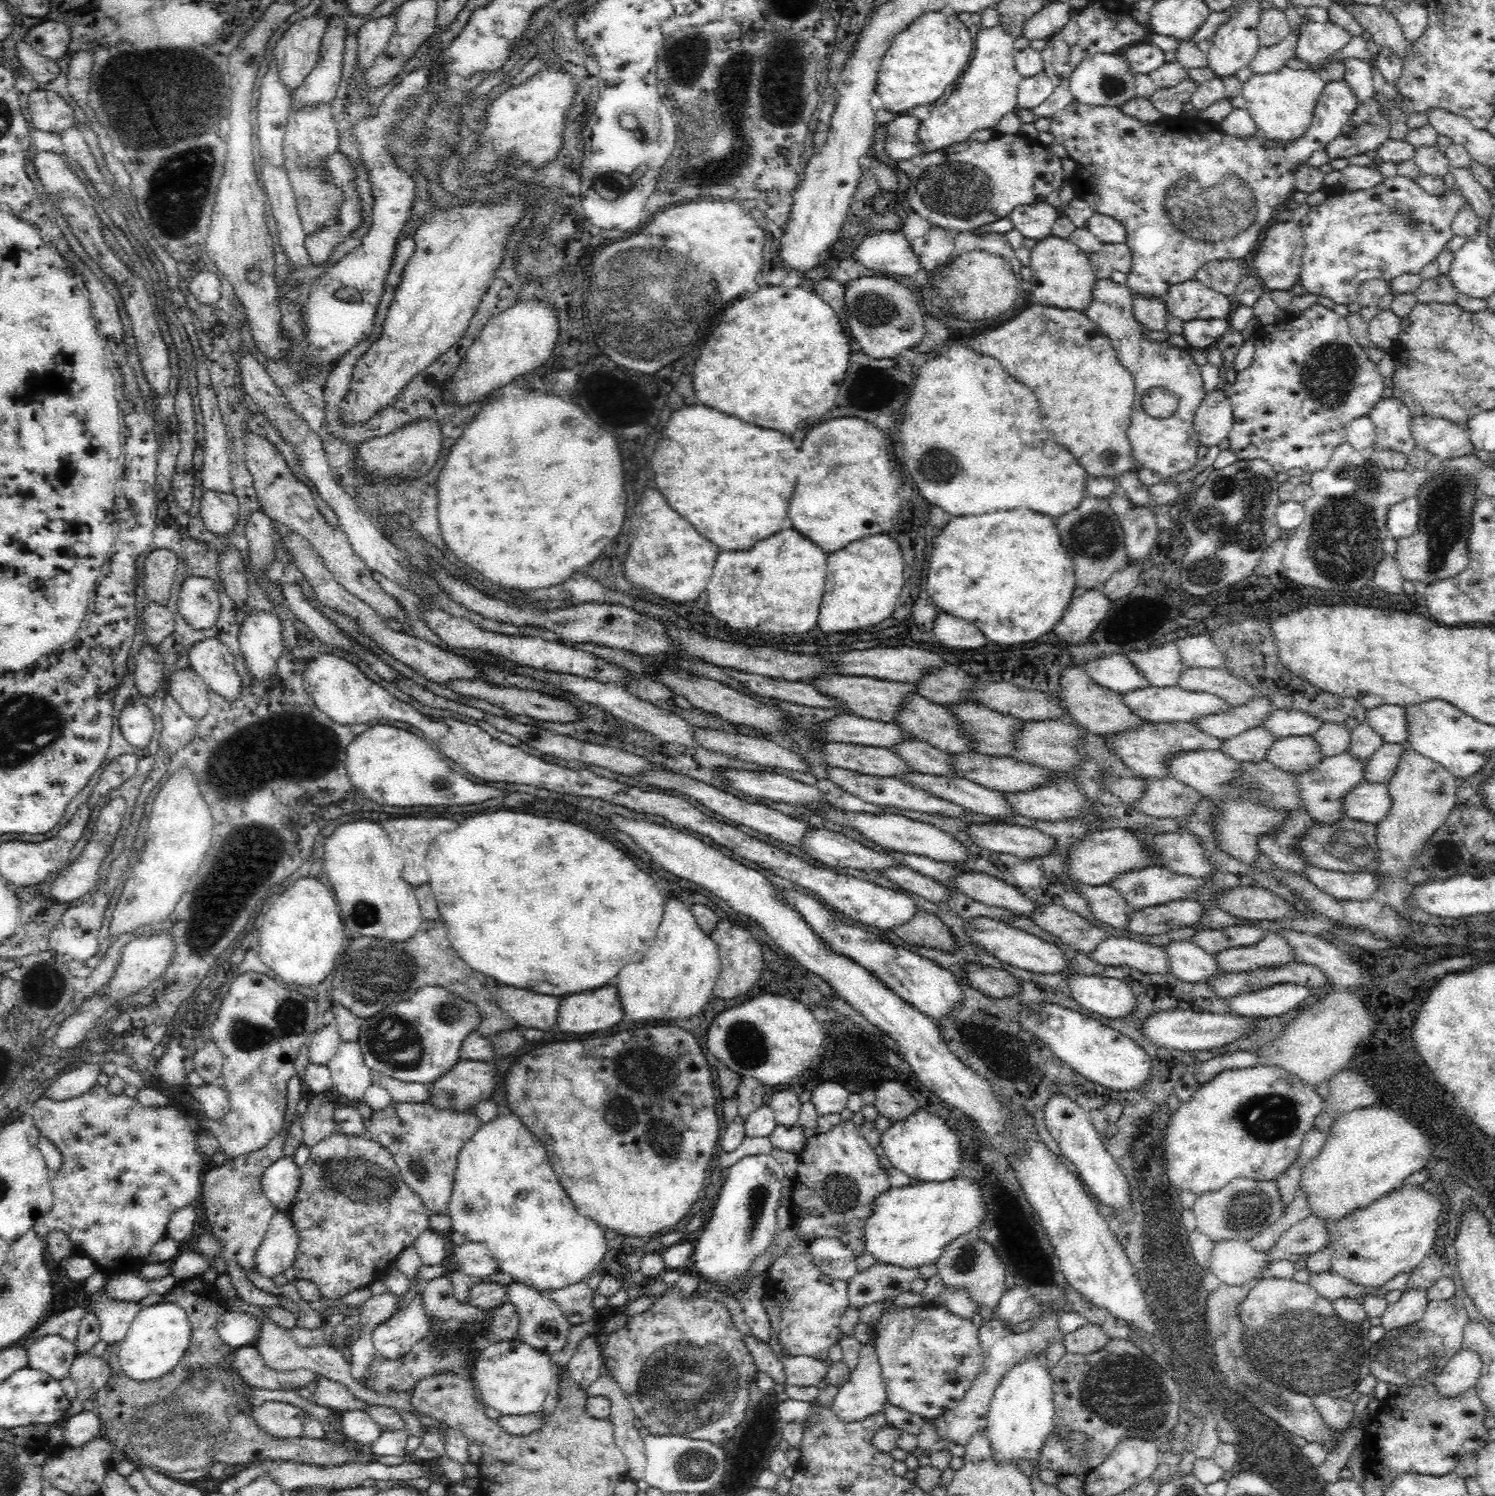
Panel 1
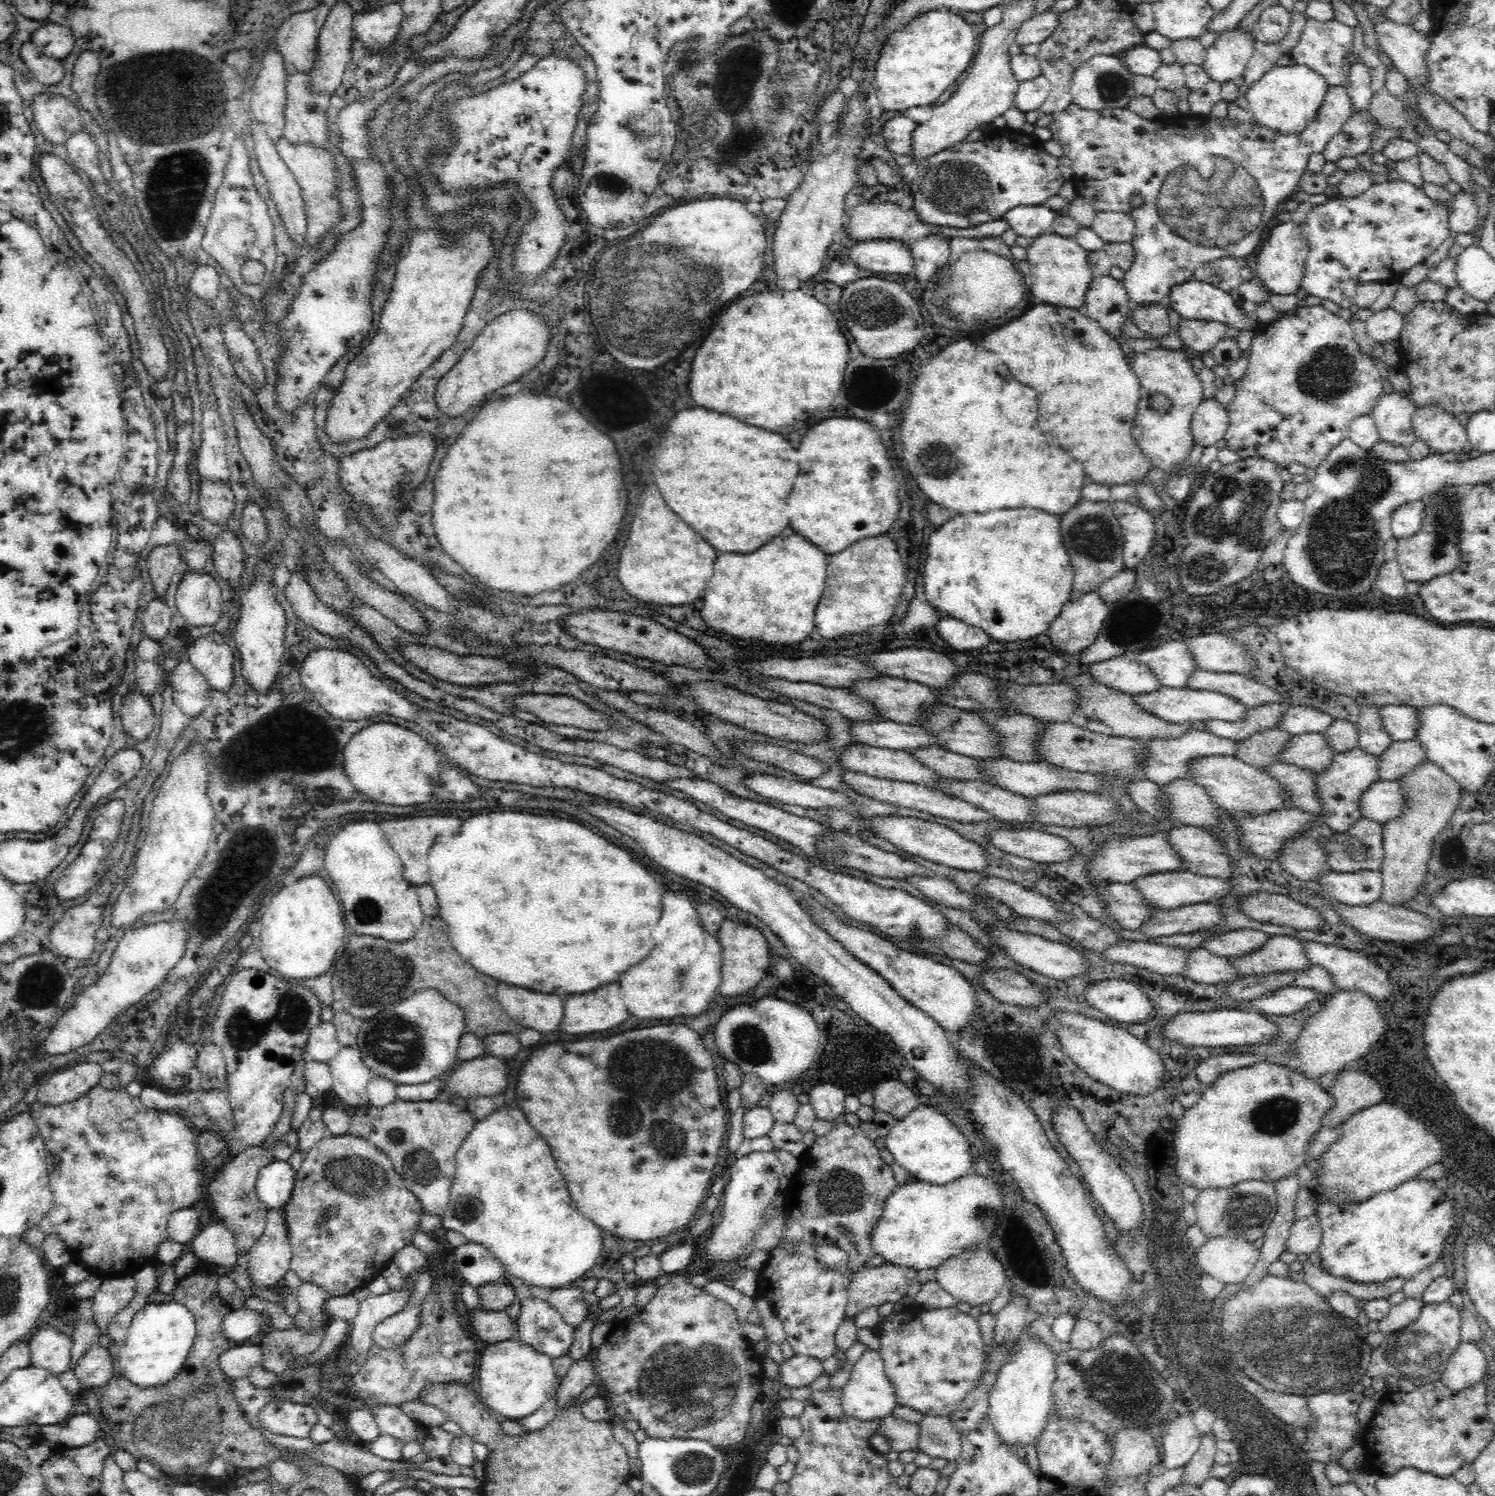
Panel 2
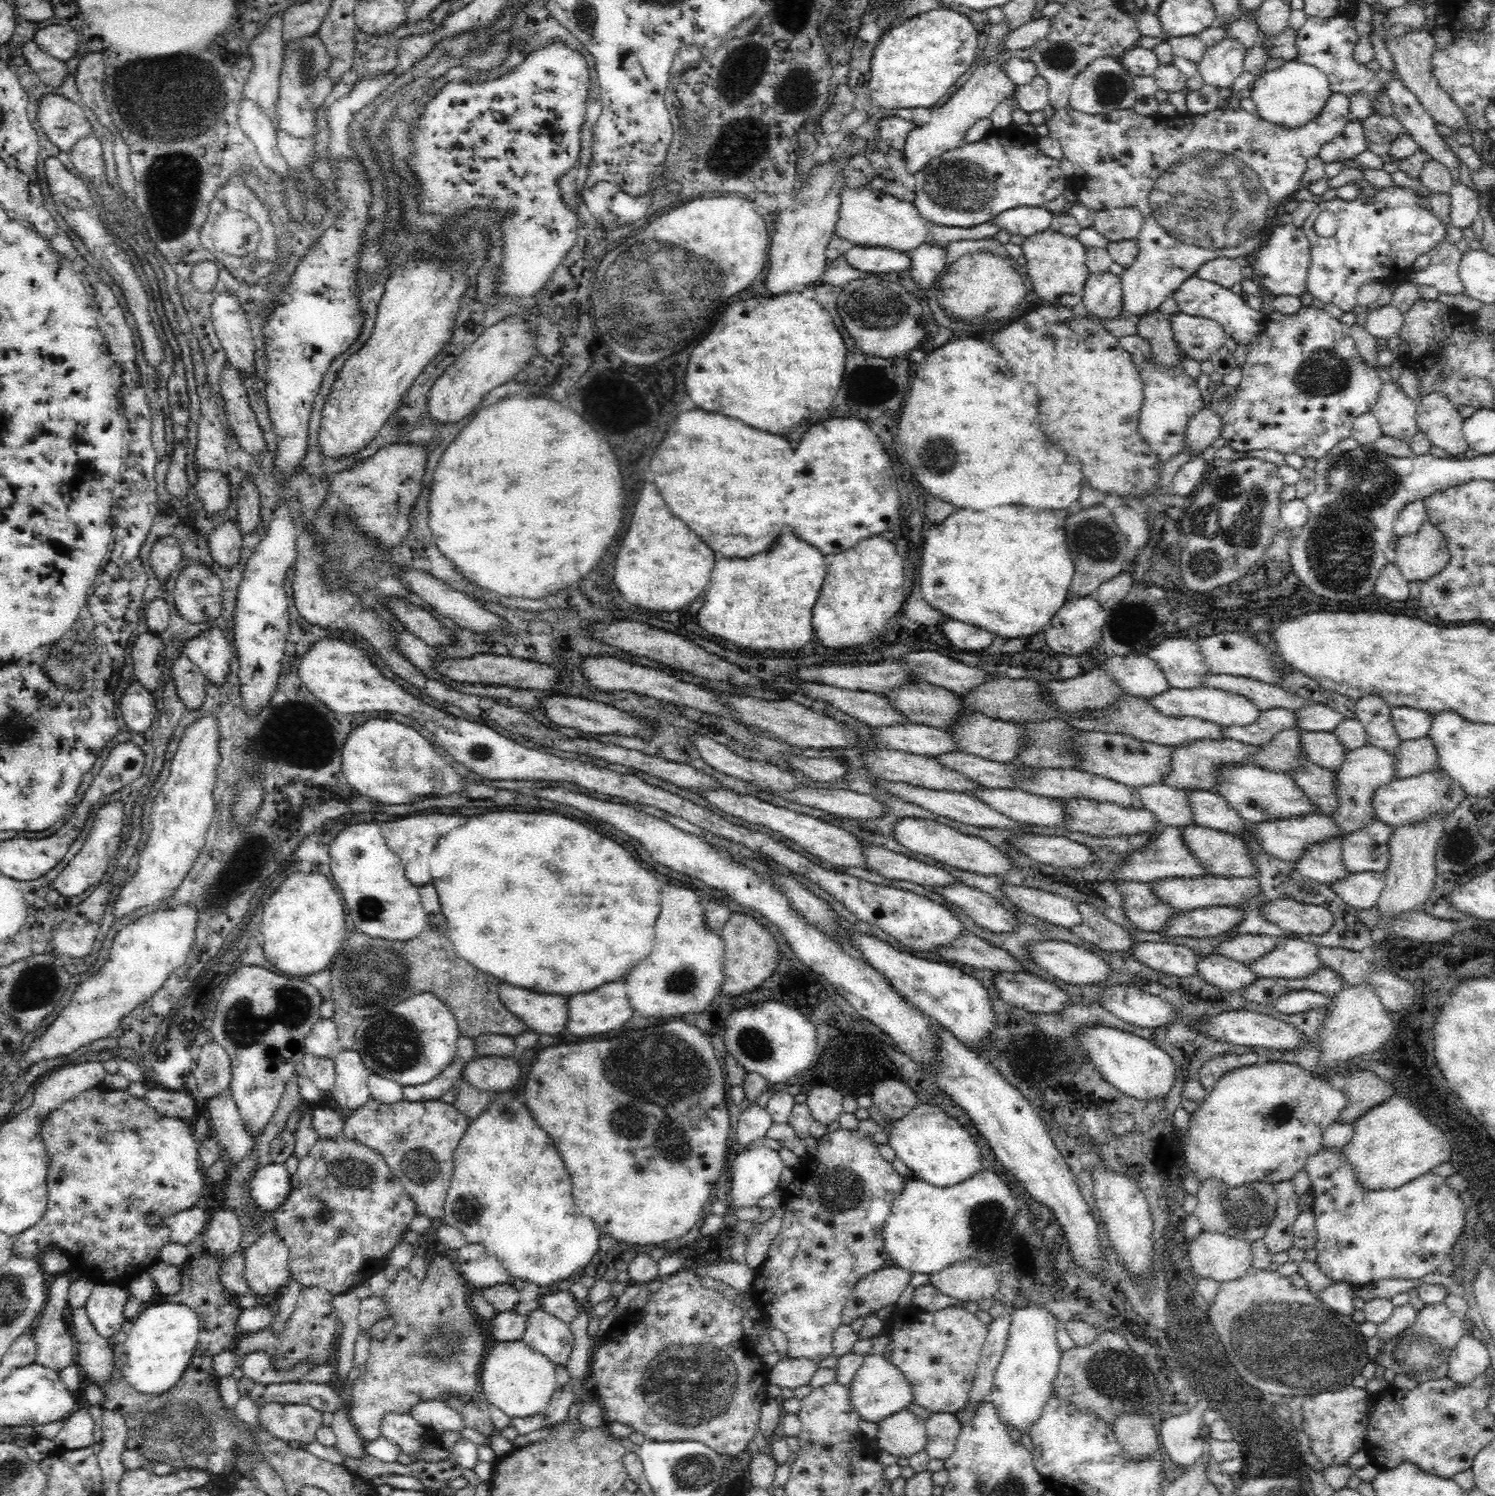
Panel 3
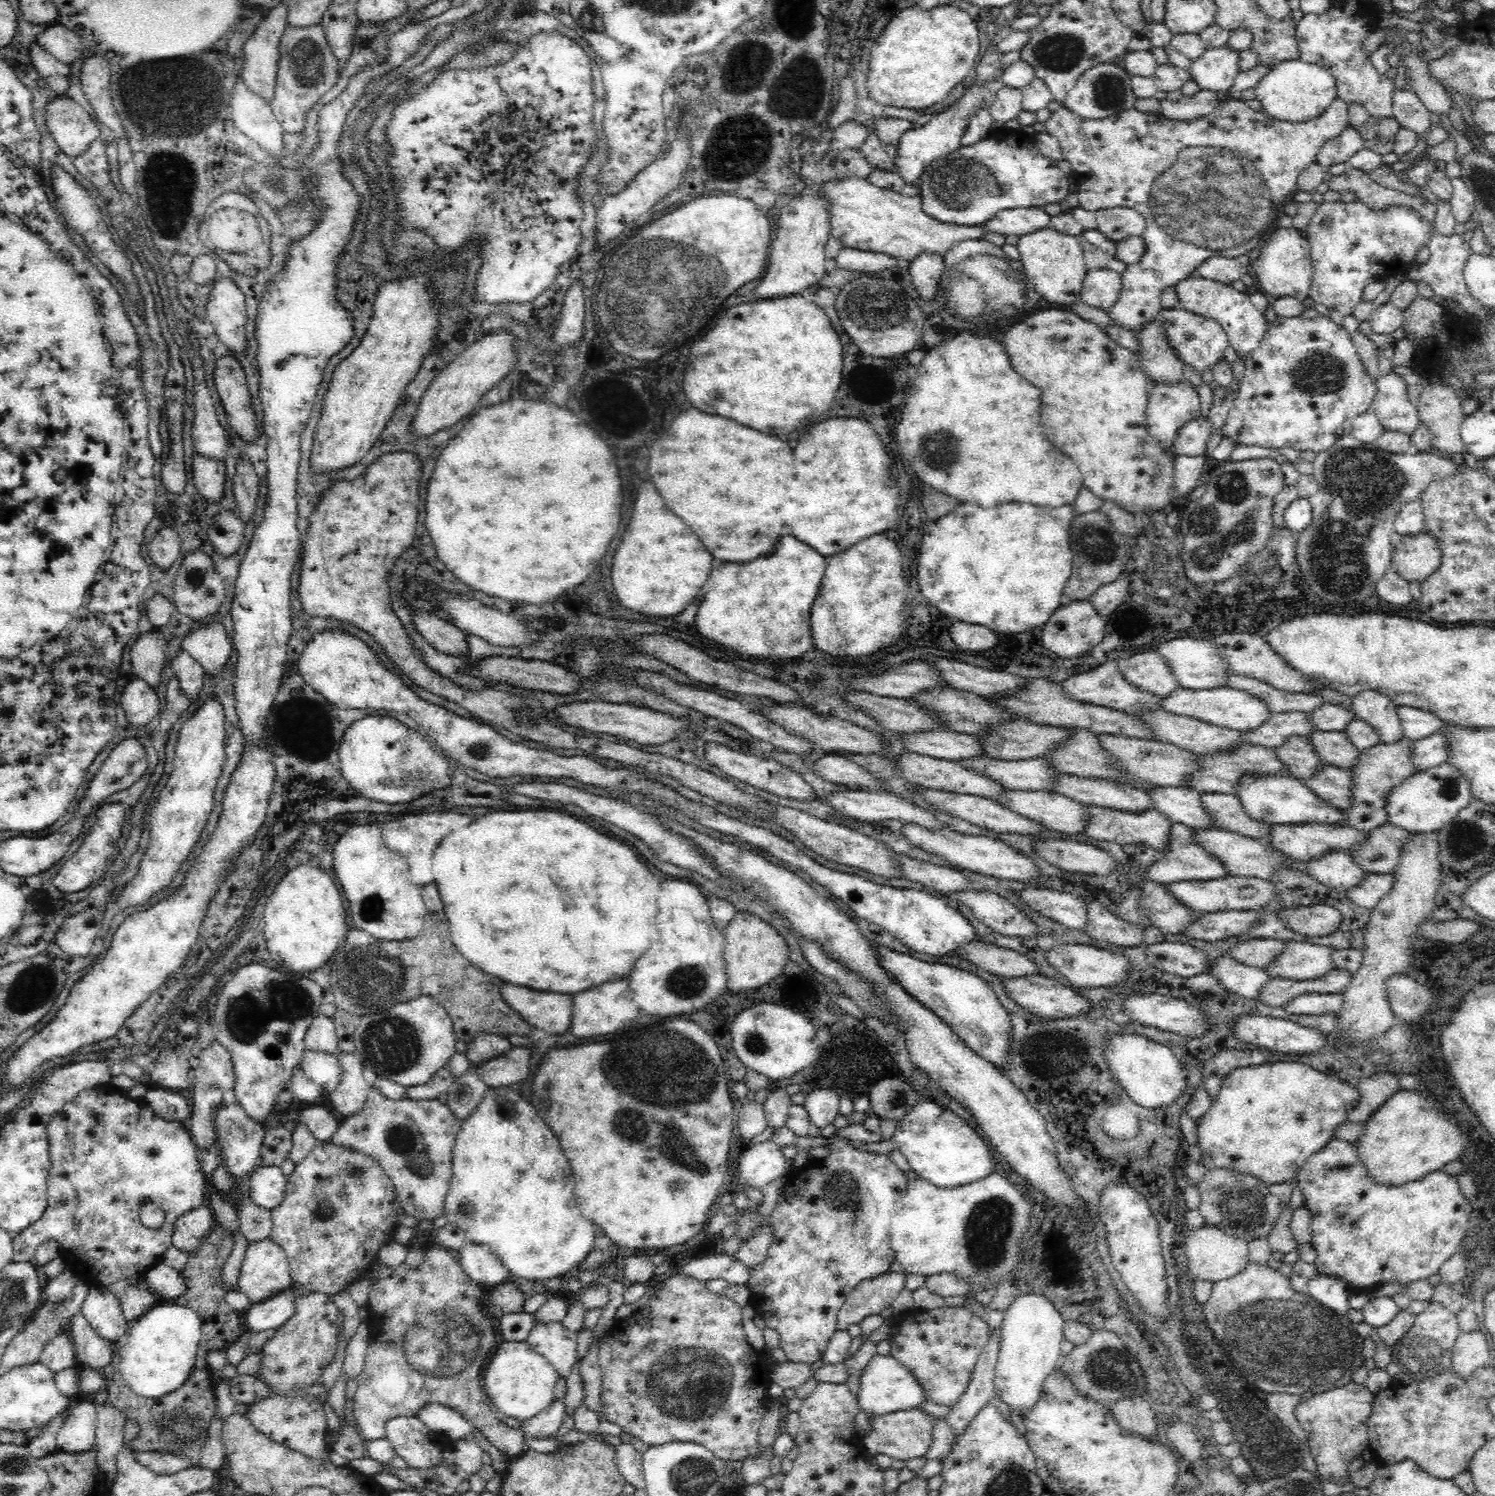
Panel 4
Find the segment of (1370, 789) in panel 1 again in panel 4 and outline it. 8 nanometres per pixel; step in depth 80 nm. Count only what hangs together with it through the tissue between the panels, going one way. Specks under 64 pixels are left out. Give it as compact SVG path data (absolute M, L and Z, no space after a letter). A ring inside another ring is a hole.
M1448 763L1439 764L1394 786L1385 805L1389 816L1388 824L1412 833L1441 830L1460 810L1468 806L1472 798L1470 783L1464 779L1464 775L1460 775L1460 771Z

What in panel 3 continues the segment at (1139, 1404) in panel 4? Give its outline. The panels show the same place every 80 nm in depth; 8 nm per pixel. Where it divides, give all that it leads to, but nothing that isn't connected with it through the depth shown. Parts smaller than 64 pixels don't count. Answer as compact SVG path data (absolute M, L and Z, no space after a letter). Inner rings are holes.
M1120 1414L1112 1424L1112 1430L1128 1459L1156 1456L1159 1447L1158 1434L1150 1420L1146 1414Z

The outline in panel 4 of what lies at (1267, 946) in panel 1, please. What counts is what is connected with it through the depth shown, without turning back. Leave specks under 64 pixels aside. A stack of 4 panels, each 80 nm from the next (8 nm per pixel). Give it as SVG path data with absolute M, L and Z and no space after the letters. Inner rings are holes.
M1286 941L1283 952L1274 961L1268 962L1264 968L1260 969L1266 972L1270 979L1278 977L1295 981L1314 980L1314 978L1324 976L1328 970L1334 969L1332 954L1333 949L1328 946L1319 946L1308 942Z

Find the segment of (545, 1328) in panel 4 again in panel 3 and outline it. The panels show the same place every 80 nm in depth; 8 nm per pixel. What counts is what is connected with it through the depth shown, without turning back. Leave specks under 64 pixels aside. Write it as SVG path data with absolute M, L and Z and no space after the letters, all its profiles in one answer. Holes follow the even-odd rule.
M542 1304L526 1316L527 1326L521 1341L555 1365L567 1364L574 1344L569 1324L544 1311Z

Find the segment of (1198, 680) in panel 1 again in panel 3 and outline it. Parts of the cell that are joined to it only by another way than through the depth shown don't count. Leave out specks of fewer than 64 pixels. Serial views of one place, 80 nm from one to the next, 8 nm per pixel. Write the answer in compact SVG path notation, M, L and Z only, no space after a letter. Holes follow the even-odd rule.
M1210 674L1203 679L1208 688L1214 688L1246 697L1258 710L1270 708L1288 708L1296 710L1308 705L1308 701L1298 695L1292 695L1278 685L1268 684L1245 676L1229 674Z

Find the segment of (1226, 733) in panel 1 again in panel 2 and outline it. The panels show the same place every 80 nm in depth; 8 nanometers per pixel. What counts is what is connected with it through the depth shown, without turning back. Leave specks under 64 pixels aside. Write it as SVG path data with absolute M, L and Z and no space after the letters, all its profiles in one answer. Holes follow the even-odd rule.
M1266 702L1258 704L1254 708L1246 709L1246 714L1240 720L1228 722L1227 720L1207 720L1205 730L1215 734L1218 738L1227 738L1232 740L1242 740L1248 738L1260 730L1268 728L1274 729L1274 724L1286 712L1290 706L1286 703Z

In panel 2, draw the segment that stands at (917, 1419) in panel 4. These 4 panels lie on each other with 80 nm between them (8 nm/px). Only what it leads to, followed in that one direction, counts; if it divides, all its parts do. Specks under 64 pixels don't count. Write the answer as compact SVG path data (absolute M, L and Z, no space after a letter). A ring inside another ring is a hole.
M892 1416L885 1417L880 1424L879 1433L887 1437L891 1450L896 1450L896 1452L906 1452L918 1447L919 1426L910 1422L896 1420Z

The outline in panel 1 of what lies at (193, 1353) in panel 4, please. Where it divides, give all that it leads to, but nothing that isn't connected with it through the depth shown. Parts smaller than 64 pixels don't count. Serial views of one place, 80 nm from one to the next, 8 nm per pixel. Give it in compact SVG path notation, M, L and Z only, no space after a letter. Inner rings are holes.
M159 1303L140 1311L125 1334L125 1340L117 1344L119 1364L133 1381L151 1381L170 1373L183 1358L190 1343L191 1327L187 1315L175 1303Z

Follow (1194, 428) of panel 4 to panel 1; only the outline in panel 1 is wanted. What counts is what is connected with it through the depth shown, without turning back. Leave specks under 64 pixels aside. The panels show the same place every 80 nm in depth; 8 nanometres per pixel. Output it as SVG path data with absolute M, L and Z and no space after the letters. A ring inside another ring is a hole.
M1222 389L1207 392L1193 418L1199 441L1206 447L1218 447L1233 425L1233 408Z

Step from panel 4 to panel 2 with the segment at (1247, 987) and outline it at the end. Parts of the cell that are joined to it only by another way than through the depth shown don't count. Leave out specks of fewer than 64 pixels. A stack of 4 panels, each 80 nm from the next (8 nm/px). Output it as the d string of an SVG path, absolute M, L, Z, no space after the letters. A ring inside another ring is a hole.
M1203 947L1184 949L1186 964L1184 964L1185 978L1198 984L1214 984L1222 986L1240 978L1240 974L1230 967L1226 957L1216 956Z

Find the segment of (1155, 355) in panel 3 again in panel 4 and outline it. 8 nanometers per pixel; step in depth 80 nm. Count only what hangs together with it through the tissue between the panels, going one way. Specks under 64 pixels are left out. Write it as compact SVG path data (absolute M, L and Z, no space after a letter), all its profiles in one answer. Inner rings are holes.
M1154 320L1136 333L1142 347L1141 364L1148 380L1162 383L1182 381L1185 364L1172 349L1162 322Z

